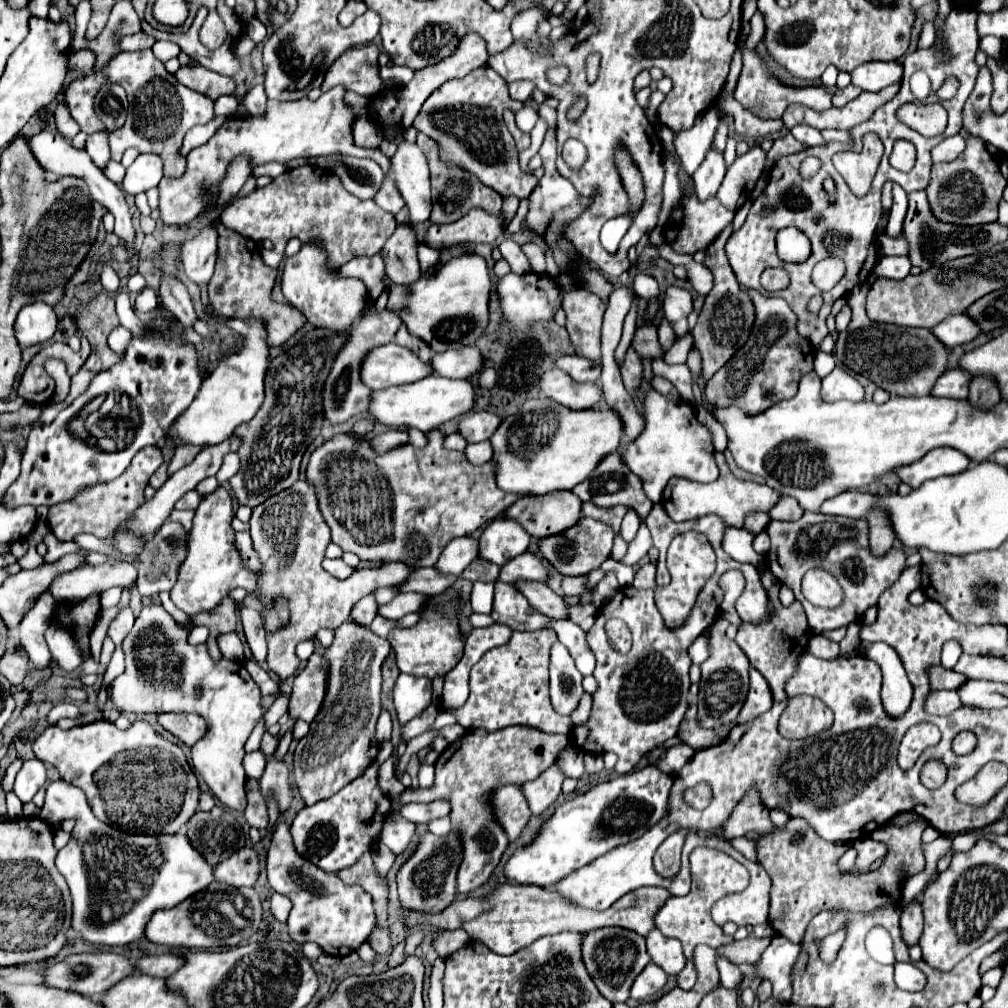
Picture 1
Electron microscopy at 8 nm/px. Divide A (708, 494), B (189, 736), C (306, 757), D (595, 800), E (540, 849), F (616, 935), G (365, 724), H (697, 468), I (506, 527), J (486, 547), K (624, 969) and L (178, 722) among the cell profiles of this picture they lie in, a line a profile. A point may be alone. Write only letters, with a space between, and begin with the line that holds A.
A
B L
C G
D E
F K
H
I J

